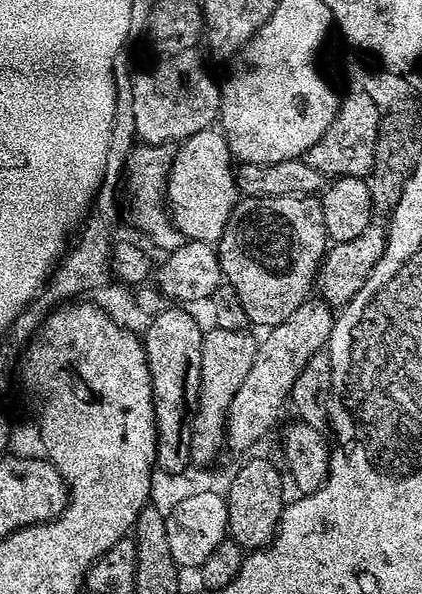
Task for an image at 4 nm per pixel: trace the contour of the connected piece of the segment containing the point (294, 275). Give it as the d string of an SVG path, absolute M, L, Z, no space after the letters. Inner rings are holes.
M245 196L237 199L234 210L226 222L226 230L222 230L218 251L224 280L234 290L234 294L238 294L238 302L242 302L242 310L246 310L249 325L261 324L261 329L267 330L286 322L286 318L290 318L290 314L294 314L294 310L298 310L298 306L302 306L313 295L314 285L317 283L320 271L320 262L329 247L330 241L326 234L326 222L322 222L322 206L316 196Z

